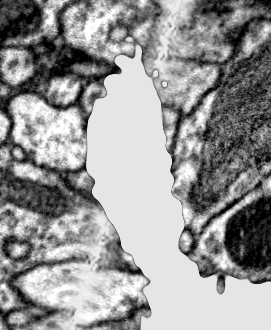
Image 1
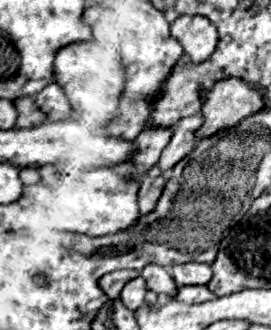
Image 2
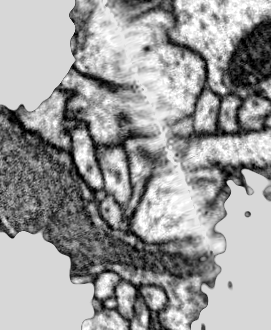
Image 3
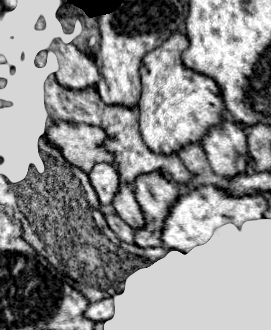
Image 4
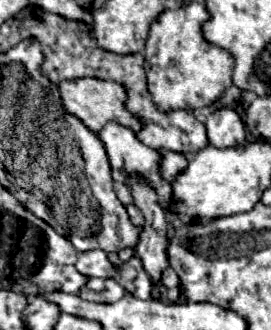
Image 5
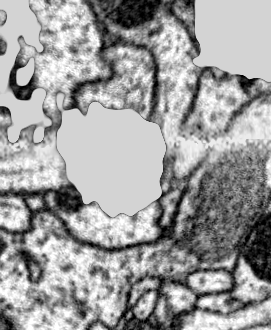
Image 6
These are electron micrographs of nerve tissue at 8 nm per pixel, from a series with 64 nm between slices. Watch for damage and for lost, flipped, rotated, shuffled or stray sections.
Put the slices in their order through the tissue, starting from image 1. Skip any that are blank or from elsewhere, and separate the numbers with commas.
1, 5, 4, 3, 2, 6

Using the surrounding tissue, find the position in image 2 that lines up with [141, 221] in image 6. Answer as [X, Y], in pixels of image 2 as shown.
[129, 207]

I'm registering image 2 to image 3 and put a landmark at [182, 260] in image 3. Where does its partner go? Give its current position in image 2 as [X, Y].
[73, 250]

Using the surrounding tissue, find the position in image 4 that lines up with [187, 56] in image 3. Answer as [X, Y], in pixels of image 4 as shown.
[194, 82]

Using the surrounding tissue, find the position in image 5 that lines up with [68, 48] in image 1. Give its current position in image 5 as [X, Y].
[225, 92]

